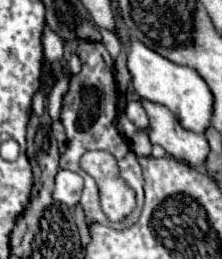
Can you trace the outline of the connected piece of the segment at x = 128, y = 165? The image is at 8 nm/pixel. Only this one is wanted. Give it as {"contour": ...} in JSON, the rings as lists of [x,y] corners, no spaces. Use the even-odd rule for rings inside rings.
{"contour":[[[80,41],[80,45],[76,47],[76,55],[80,57],[82,61],[82,71],[78,75],[72,75],[72,81],[70,81],[70,87],[68,87],[68,93],[64,95],[64,101],[62,101],[62,125],[66,129],[66,137],[68,137],[68,149],[66,153],[60,157],[60,169],[68,169],[68,171],[74,171],[78,175],[84,177],[84,191],[82,191],[82,207],[84,207],[84,213],[86,213],[86,221],[92,223],[102,223],[102,225],[108,225],[108,227],[114,227],[114,229],[122,229],[122,227],[128,227],[130,223],[136,221],[138,217],[138,211],[142,207],[142,201],[144,201],[144,193],[142,193],[142,171],[140,171],[140,165],[138,165],[138,159],[136,155],[132,153],[130,149],[130,143],[116,131],[116,101],[118,101],[118,89],[116,89],[116,81],[114,81],[114,61],[110,57],[110,53],[106,51],[106,47],[102,43],[94,43],[94,41]],[[90,149],[104,149],[108,153],[112,153],[118,161],[118,167],[120,167],[120,177],[128,183],[128,187],[134,189],[136,193],[136,209],[134,213],[120,221],[120,223],[112,223],[104,211],[100,211],[100,193],[98,193],[98,187],[96,187],[96,181],[86,175],[80,167],[80,157],[90,151]]]}

